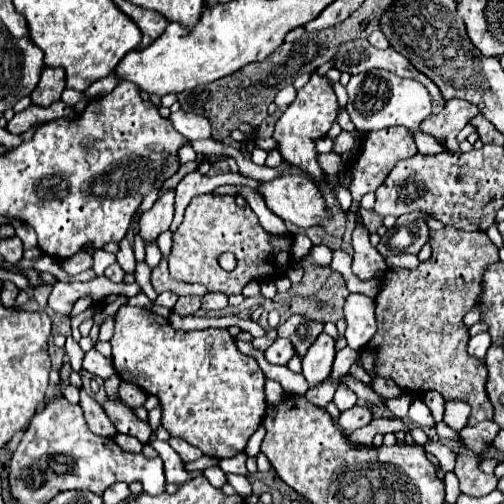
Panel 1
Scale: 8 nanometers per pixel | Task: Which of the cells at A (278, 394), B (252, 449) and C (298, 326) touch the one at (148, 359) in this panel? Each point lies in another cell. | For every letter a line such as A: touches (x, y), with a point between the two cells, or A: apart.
A: touches (264, 392)
B: touches (250, 437)
C: apart

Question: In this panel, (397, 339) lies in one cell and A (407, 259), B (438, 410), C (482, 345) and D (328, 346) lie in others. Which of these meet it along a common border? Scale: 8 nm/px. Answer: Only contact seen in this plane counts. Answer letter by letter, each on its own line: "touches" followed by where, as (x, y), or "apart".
A: touches (404, 269)
B: touches (436, 392)
C: touches (471, 355)
D: apart

